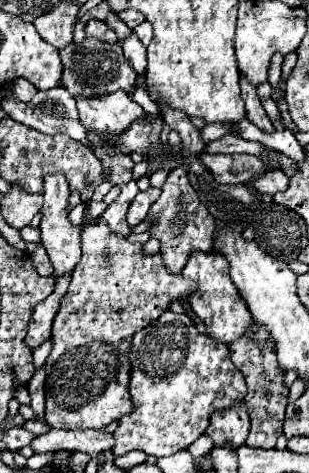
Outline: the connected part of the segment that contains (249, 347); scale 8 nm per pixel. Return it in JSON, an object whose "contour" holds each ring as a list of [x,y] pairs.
{"contour":[[[255,323],[253,331],[249,335],[245,335],[229,345],[231,361],[243,373],[243,377],[247,381],[247,389],[249,389],[249,393],[245,397],[245,407],[247,407],[249,419],[251,419],[251,431],[247,437],[247,445],[249,447],[265,447],[265,449],[273,449],[277,439],[283,435],[283,415],[285,415],[287,393],[289,393],[289,389],[283,385],[283,371],[277,365],[273,341],[269,341],[269,339],[271,339],[269,333]]]}

